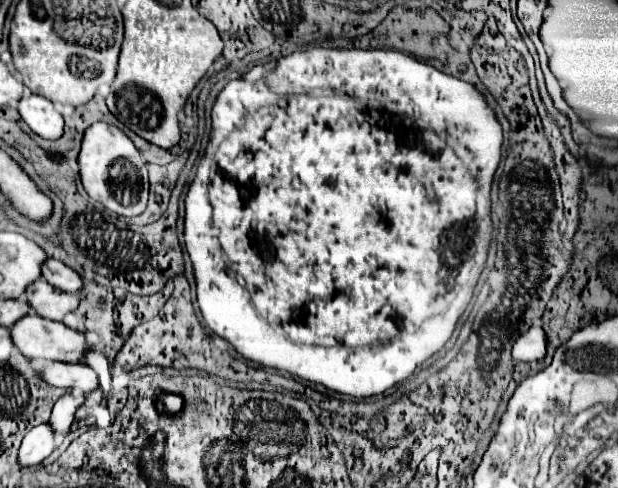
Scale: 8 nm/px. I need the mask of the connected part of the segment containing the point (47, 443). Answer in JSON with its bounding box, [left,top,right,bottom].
[18,424,54,466]

